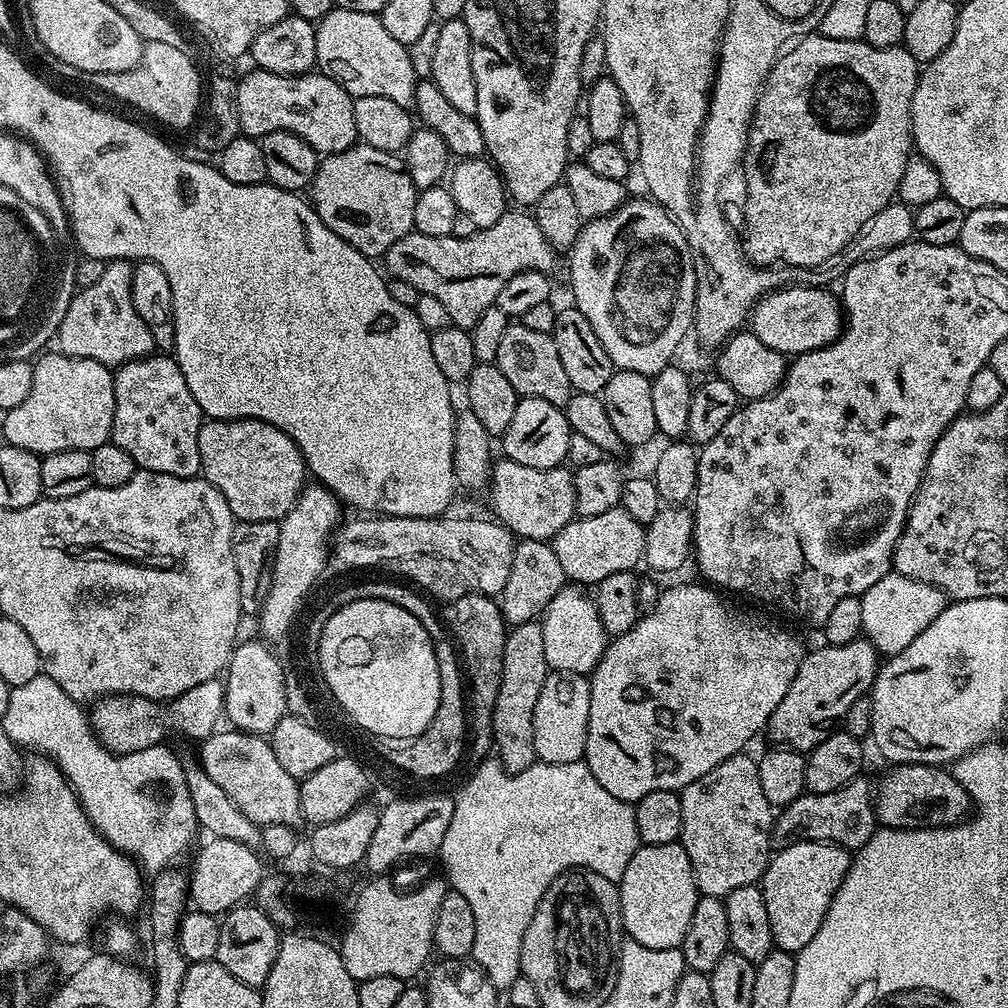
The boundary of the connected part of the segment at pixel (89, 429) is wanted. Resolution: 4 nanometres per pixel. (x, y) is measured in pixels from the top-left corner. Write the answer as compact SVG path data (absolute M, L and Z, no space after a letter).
M59 350L52 351L32 364L34 382L30 382L30 394L26 394L26 399L18 402L18 406L8 409L2 434L11 447L34 452L41 458L58 450L91 453L98 446L109 443L112 435L113 369L90 358L74 358Z

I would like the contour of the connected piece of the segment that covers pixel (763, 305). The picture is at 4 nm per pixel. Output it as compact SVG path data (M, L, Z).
M784 288L781 292L769 291L756 301L750 313L750 330L770 350L778 350L784 353L785 357L795 358L809 352L818 350L827 344L833 344L844 329L844 309L841 301L832 292L824 288Z

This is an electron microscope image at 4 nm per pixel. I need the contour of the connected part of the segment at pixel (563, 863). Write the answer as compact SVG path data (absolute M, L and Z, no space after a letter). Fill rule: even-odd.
M488 758L475 765L476 773L464 784L464 789L460 793L455 793L454 814L450 818L450 826L446 826L446 838L442 838L442 846L438 853L438 859L444 863L443 875L450 885L451 891L462 894L466 898L470 911L474 913L474 946L472 947L471 959L477 968L486 974L486 978L496 987L497 990L506 990L514 986L514 982L521 976L520 959L522 958L522 938L526 934L526 926L530 926L530 918L542 902L542 894L554 882L556 876L563 872L575 870L577 868L587 868L594 874L602 874L602 878L613 882L619 882L622 874L626 874L626 866L630 866L630 858L634 858L636 849L641 847L638 826L636 825L635 807L627 800L614 798L614 794L608 793L604 787L598 783L598 778L590 774L590 766L585 764L583 759L574 762L562 762L561 765L546 764L537 762L521 772L508 773L504 769L499 759Z

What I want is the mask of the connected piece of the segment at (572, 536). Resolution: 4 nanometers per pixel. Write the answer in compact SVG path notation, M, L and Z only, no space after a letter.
M617 506L606 510L606 514L573 518L558 535L552 537L550 543L558 562L562 562L562 570L569 581L580 586L595 586L602 582L602 578L610 578L610 574L632 572L635 564L639 565L643 561L645 531L645 525L625 512L623 507Z

